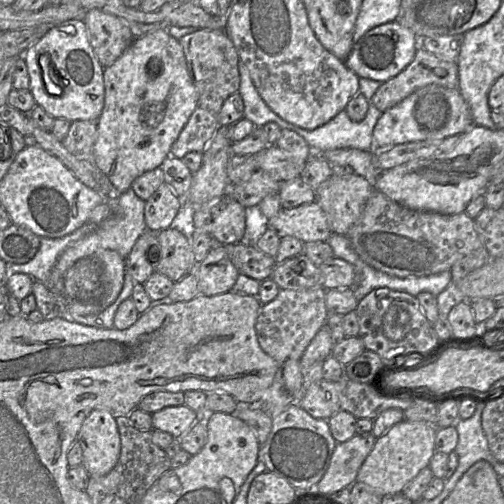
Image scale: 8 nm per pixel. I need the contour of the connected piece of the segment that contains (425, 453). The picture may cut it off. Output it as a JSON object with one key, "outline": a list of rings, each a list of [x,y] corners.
{"outline":[[[403,420],[376,439],[372,451],[361,465],[356,481],[370,486],[382,497],[401,493],[423,468],[429,467],[435,448],[437,427],[425,422]]]}

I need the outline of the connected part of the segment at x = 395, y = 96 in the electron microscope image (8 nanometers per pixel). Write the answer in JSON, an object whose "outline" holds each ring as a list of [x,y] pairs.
{"outline":[[[420,48],[405,69],[380,85],[370,102],[384,112],[428,85],[458,88],[458,65]]]}

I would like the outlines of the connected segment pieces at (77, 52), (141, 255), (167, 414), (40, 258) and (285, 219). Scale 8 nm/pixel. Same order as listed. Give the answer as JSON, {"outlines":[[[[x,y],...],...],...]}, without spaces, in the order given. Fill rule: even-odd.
{"outlines":[[[[72,19],[53,26],[39,41],[31,45],[22,57],[27,65],[31,91],[36,104],[47,114],[55,118],[64,118],[70,122],[76,120],[97,121],[105,100],[104,67],[100,64],[89,42],[87,28],[83,19]],[[48,54],[52,67],[60,74],[63,93],[54,96],[46,90],[39,57]]],[[[146,227],[125,259],[125,271],[136,283],[143,284],[155,272],[154,263],[146,258],[146,251],[152,245],[158,247],[157,233]]],[[[186,405],[165,407],[152,414],[153,429],[180,439],[199,420],[199,414]]],[[[86,222],[74,232],[60,238],[41,238],[34,258],[25,264],[8,265],[10,273],[23,273],[35,281],[47,283],[61,254],[78,240],[90,234],[98,224]]],[[[316,201],[291,209],[283,208],[268,219],[267,225],[280,238],[292,236],[303,243],[326,242],[332,234],[327,217]]]]}

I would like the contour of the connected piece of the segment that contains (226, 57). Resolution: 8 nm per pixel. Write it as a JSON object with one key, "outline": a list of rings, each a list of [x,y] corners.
{"outline":[[[196,29],[179,39],[183,48],[188,71],[199,94],[199,107],[218,114],[224,101],[232,94],[239,93],[240,61],[233,42],[223,29]]]}

